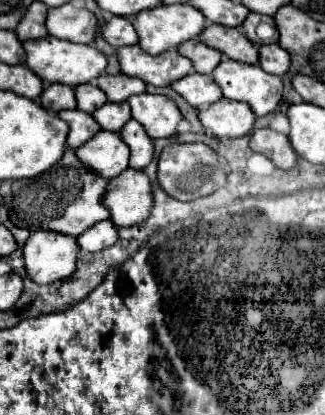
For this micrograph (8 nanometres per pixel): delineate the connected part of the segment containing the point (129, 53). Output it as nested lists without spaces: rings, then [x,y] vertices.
[[[137,44],[123,46],[117,50],[121,74],[141,78],[153,86],[167,86],[187,74],[193,72],[193,64],[189,58],[177,54],[177,50],[167,50],[159,56],[151,56],[143,52]]]

